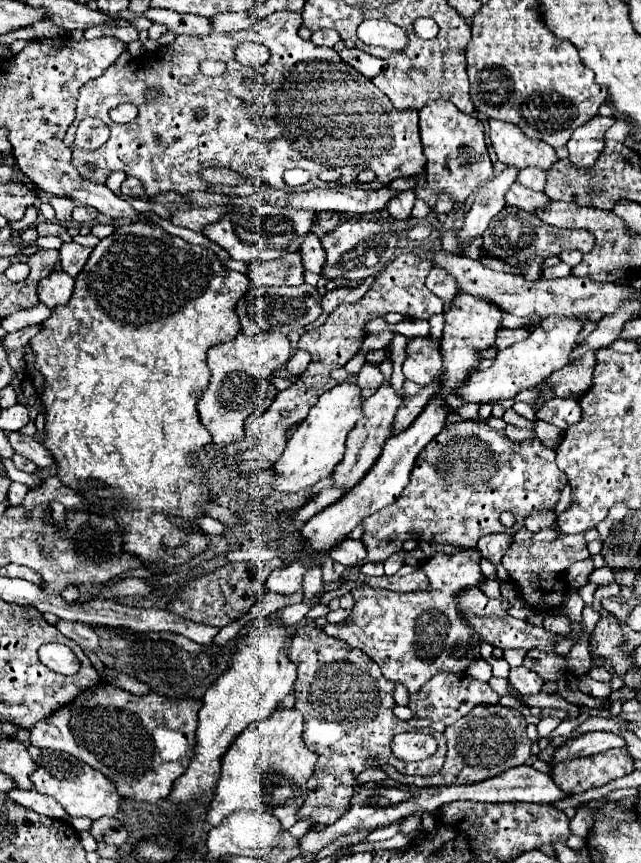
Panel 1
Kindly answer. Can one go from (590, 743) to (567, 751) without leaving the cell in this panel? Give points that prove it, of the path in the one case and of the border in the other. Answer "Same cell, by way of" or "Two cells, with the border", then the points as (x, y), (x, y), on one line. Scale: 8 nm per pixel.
Same cell, by way of (579, 744)

